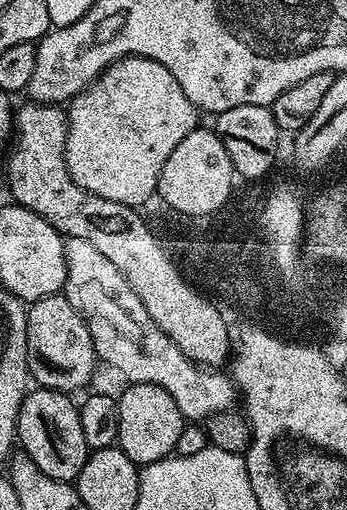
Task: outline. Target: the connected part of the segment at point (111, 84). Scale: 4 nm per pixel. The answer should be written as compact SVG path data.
M133 56L121 58L119 62L113 62L111 66L107 66L105 72L95 82L91 82L82 93L74 97L69 103L68 121L70 128L66 133L66 163L69 166L72 180L76 180L76 184L80 184L80 188L84 188L104 200L124 204L127 208L142 208L138 206L144 205L150 197L152 199L155 197L160 172L164 168L164 160L168 160L168 156L172 156L176 144L180 144L180 140L184 140L184 136L188 136L188 132L196 129L199 125L198 117L200 117L198 107L192 104L192 100L188 100L188 96L184 96L184 88L180 88L180 84L176 84L176 76L172 76L172 72L168 72L168 68L164 68L164 64L160 64L156 60Z

